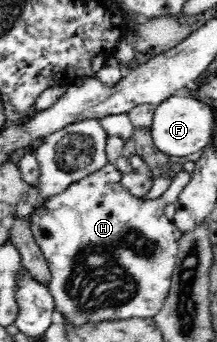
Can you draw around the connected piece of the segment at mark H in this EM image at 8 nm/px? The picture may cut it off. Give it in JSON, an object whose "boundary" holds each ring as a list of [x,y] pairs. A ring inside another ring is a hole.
{"boundary":[[[108,162],[97,172],[72,183],[62,194],[52,196],[52,200],[31,214],[31,232],[51,268],[49,292],[55,310],[74,326],[98,320],[152,319],[163,308],[169,294],[182,233],[166,218],[163,209],[177,202],[182,190],[190,184],[192,174],[172,164],[172,183],[155,202],[131,196],[122,187],[122,178],[124,174]]]}

